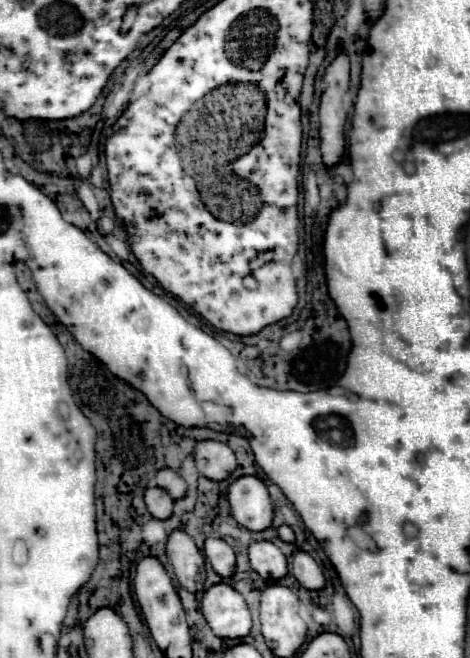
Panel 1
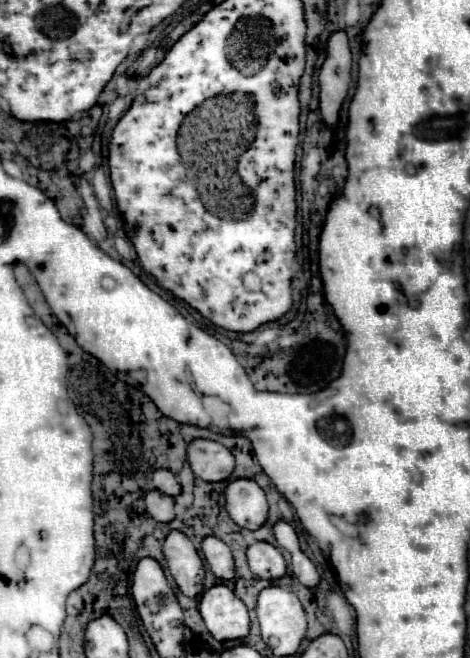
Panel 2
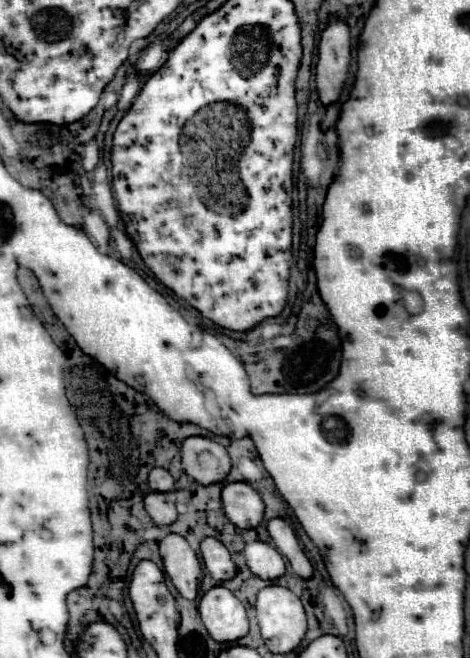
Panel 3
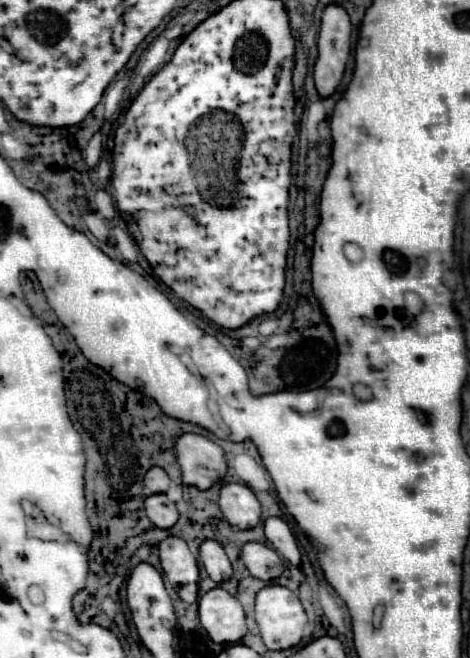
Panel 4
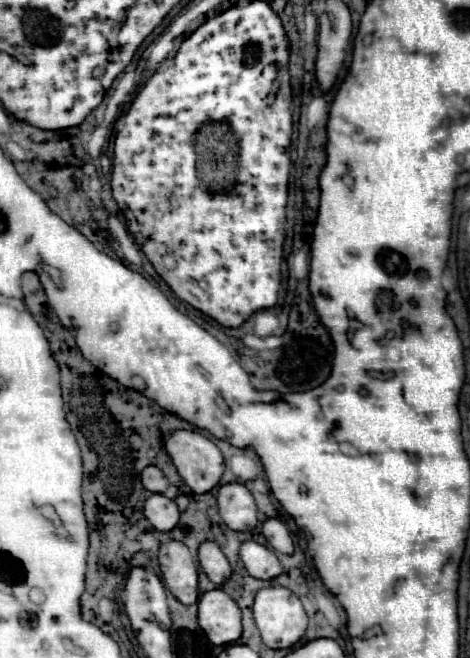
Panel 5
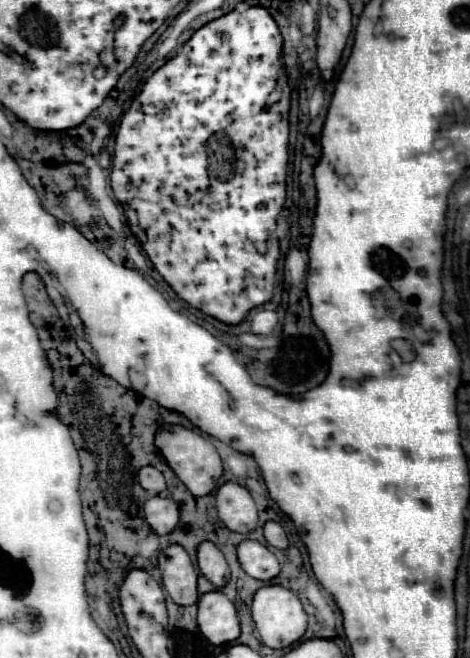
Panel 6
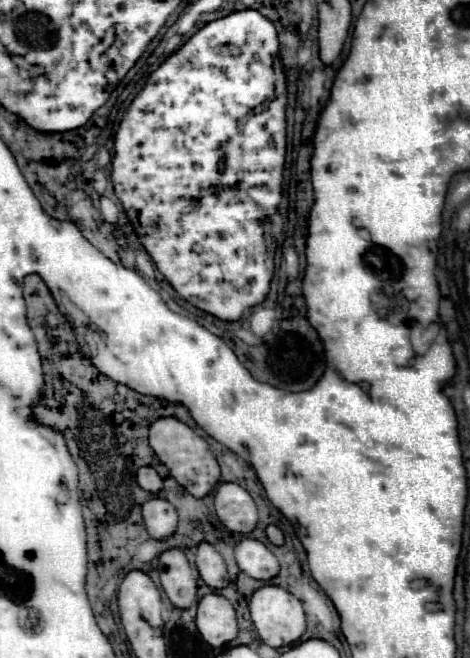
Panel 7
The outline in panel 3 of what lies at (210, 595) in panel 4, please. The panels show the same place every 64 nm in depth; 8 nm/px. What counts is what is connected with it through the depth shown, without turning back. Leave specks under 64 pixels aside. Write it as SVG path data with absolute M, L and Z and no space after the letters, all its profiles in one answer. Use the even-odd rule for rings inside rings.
M224 586L210 588L202 596L198 610L216 642L234 642L248 634L246 606Z

